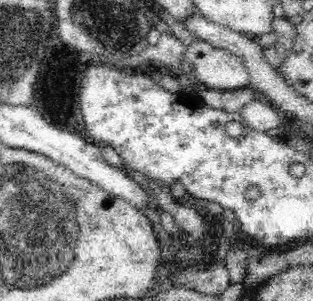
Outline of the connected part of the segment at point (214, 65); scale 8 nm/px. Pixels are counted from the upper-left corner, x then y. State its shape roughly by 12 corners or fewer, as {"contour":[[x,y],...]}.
{"contour":[[207,41],[186,45],[199,87],[249,85],[245,62]]}

